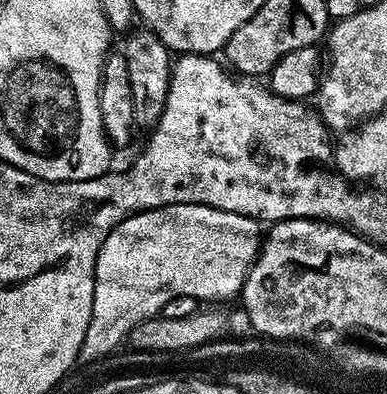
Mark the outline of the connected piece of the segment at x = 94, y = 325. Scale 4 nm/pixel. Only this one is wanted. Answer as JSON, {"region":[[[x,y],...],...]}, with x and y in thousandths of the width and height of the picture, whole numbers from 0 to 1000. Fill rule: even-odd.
{"region":[[[439,518],[395,533],[359,533],[315,556],[284,599],[264,609],[264,629],[253,629],[243,680],[243,792],[233,792],[233,832],[222,832],[204,916],[253,916],[328,860],[346,822],[406,805],[424,777],[460,751],[491,751],[527,772],[579,772],[568,766],[607,759],[646,680],[661,668],[674,612],[677,574],[661,556],[522,518]]]}

